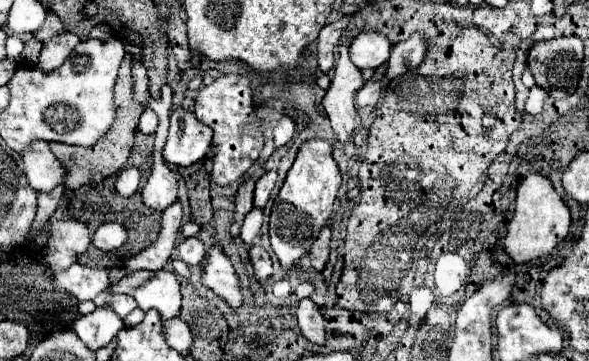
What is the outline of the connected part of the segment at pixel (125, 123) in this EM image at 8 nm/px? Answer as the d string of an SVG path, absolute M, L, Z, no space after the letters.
M130 53L124 55L120 75L118 75L118 81L116 81L116 87L114 87L114 93L116 93L116 119L112 123L112 129L104 137L100 137L100 141L92 147L74 147L74 145L66 145L66 143L50 143L50 151L54 153L54 157L58 157L58 161L68 171L68 177L66 177L66 183L64 183L68 191L80 189L82 185L104 181L106 177L118 173L124 167L124 163L126 163L126 159L132 151L138 117L142 115L144 109L142 109L142 105L134 105L134 99L132 99L130 57L132 57Z

